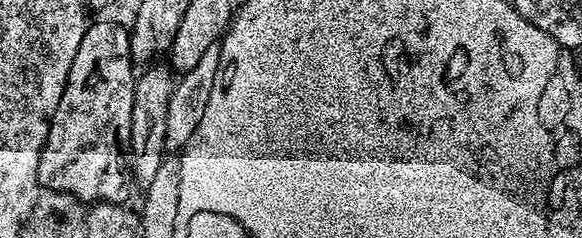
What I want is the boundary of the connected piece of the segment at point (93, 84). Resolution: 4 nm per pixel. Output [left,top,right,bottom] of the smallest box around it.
[38,20,136,206]

